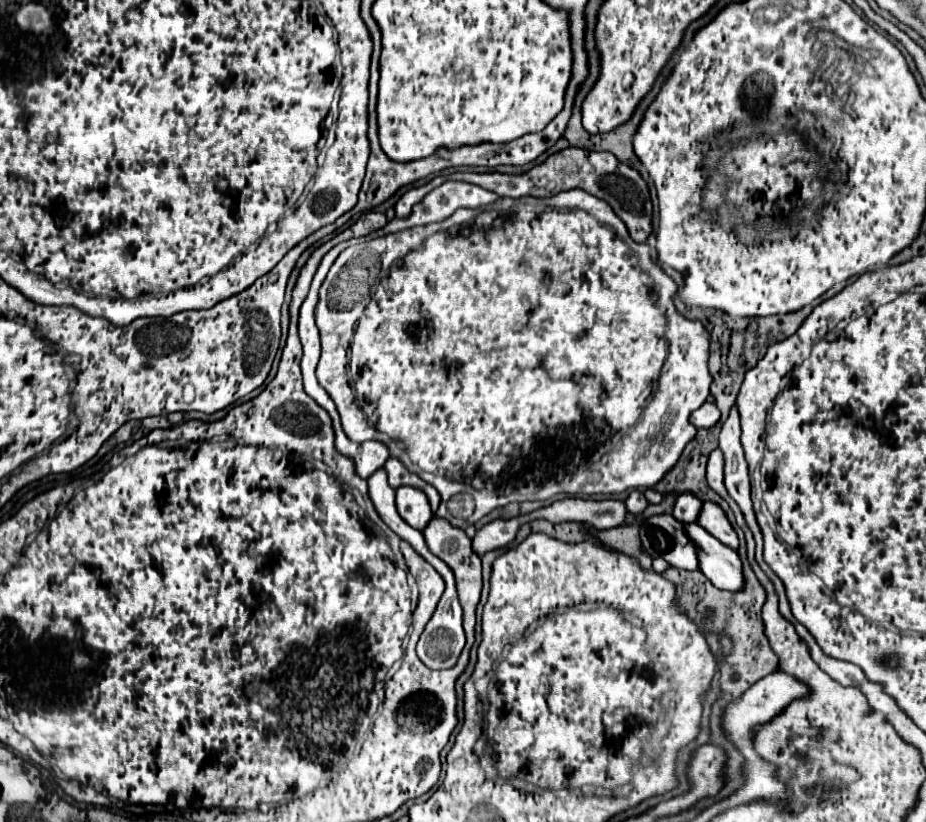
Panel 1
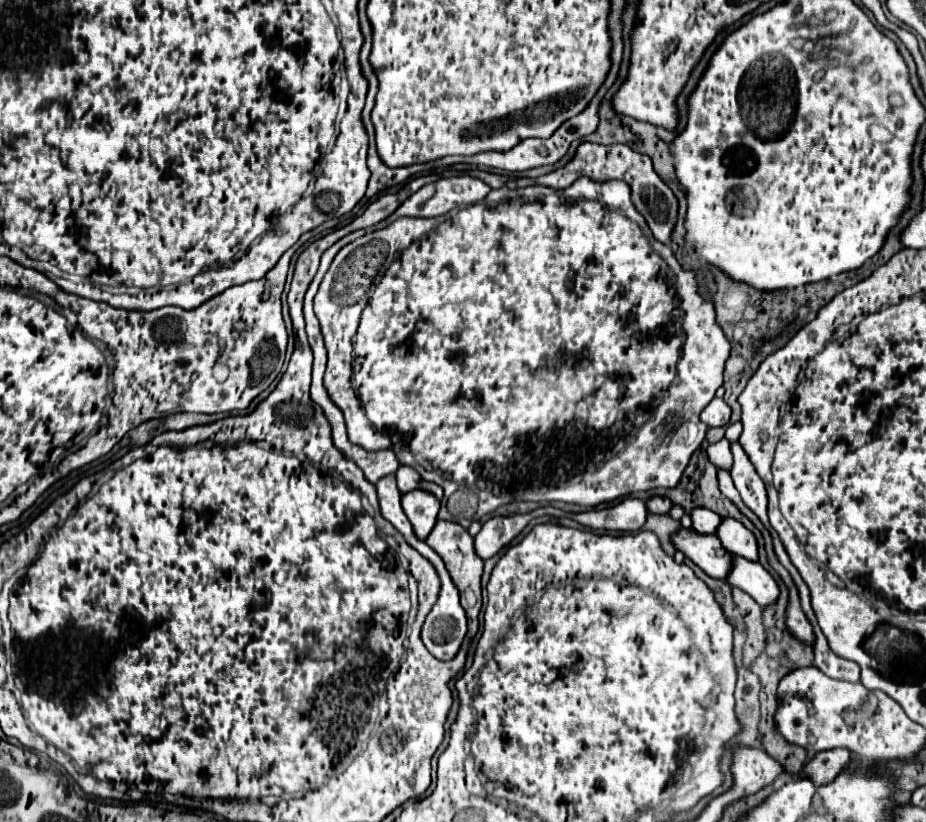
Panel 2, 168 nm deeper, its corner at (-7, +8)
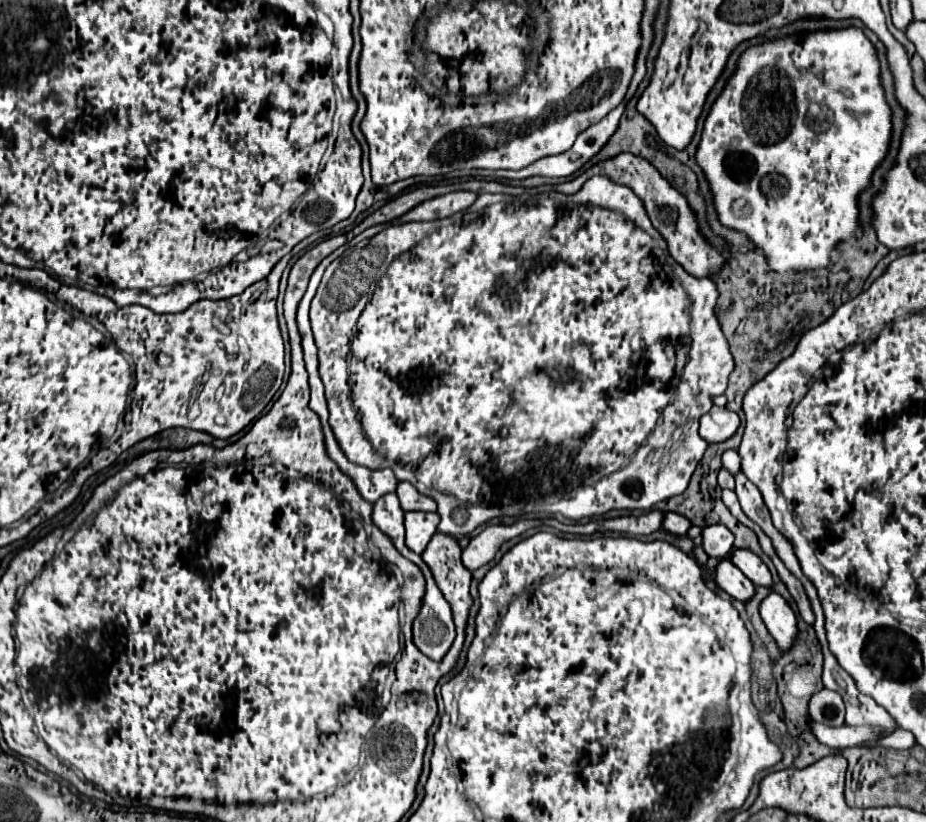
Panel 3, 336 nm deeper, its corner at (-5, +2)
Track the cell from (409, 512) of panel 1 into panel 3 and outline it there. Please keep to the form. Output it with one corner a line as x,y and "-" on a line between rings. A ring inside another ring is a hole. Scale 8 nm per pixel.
406,513
404,515
404,525
406,525
406,545
414,551
414,553
422,553
428,545
428,541
432,539
432,535
436,533
436,525
438,525
440,517
438,513

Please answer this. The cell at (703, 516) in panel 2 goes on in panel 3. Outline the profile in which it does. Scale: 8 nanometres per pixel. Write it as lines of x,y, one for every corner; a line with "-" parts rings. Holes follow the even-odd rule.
720,523
716,525
708,525
702,529
702,547
710,557
726,557
732,549
734,543
734,535

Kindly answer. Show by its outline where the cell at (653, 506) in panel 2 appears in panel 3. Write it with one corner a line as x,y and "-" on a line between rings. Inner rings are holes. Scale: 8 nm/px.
668,511
668,513
664,513
662,527
664,527
666,531
672,531
672,533
676,533
676,535
686,535
686,531
688,531
688,527
690,527
690,521
688,521
686,517
678,515
678,513
672,513
672,511

